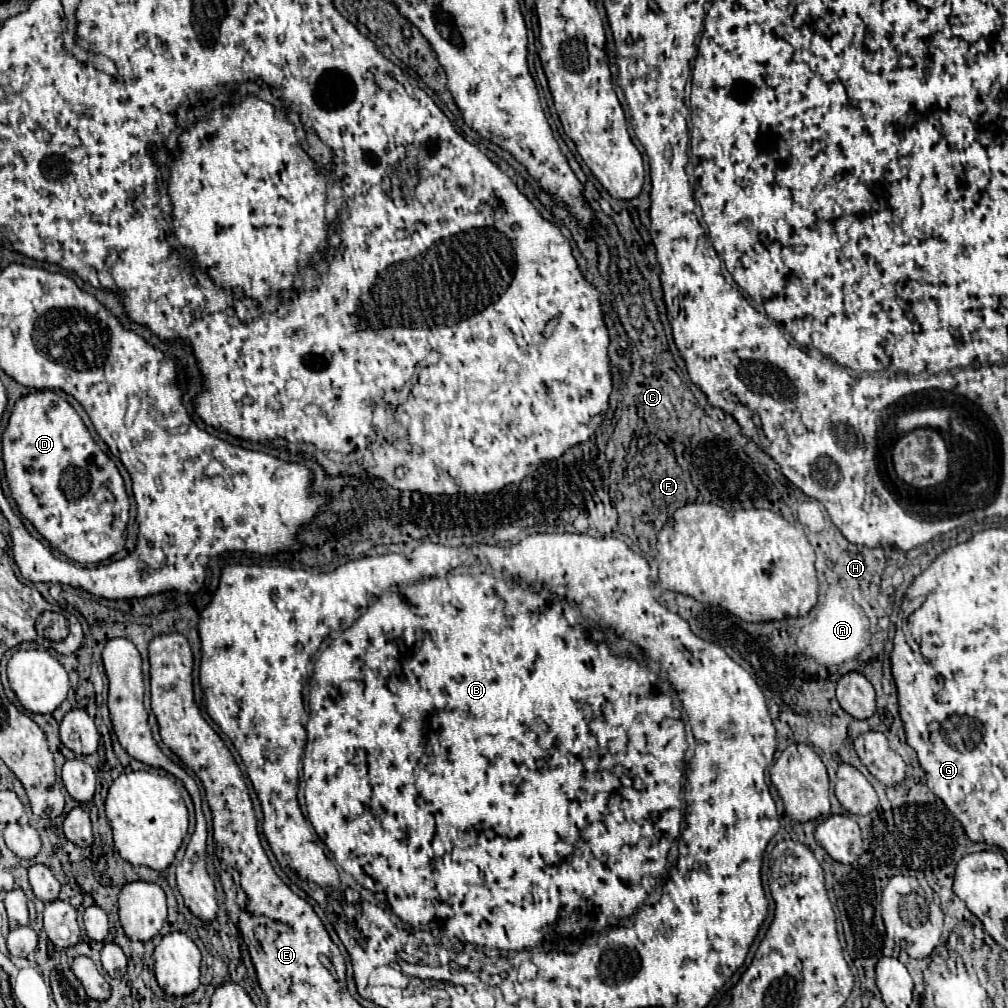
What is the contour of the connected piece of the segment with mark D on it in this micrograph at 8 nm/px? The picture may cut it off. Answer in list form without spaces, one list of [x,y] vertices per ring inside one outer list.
[[[36,391],[20,397],[2,437],[2,455],[10,493],[18,503],[20,513],[54,549],[74,563],[100,563],[124,549],[130,503],[122,475],[114,461],[100,451],[80,415],[66,399],[54,391]]]

